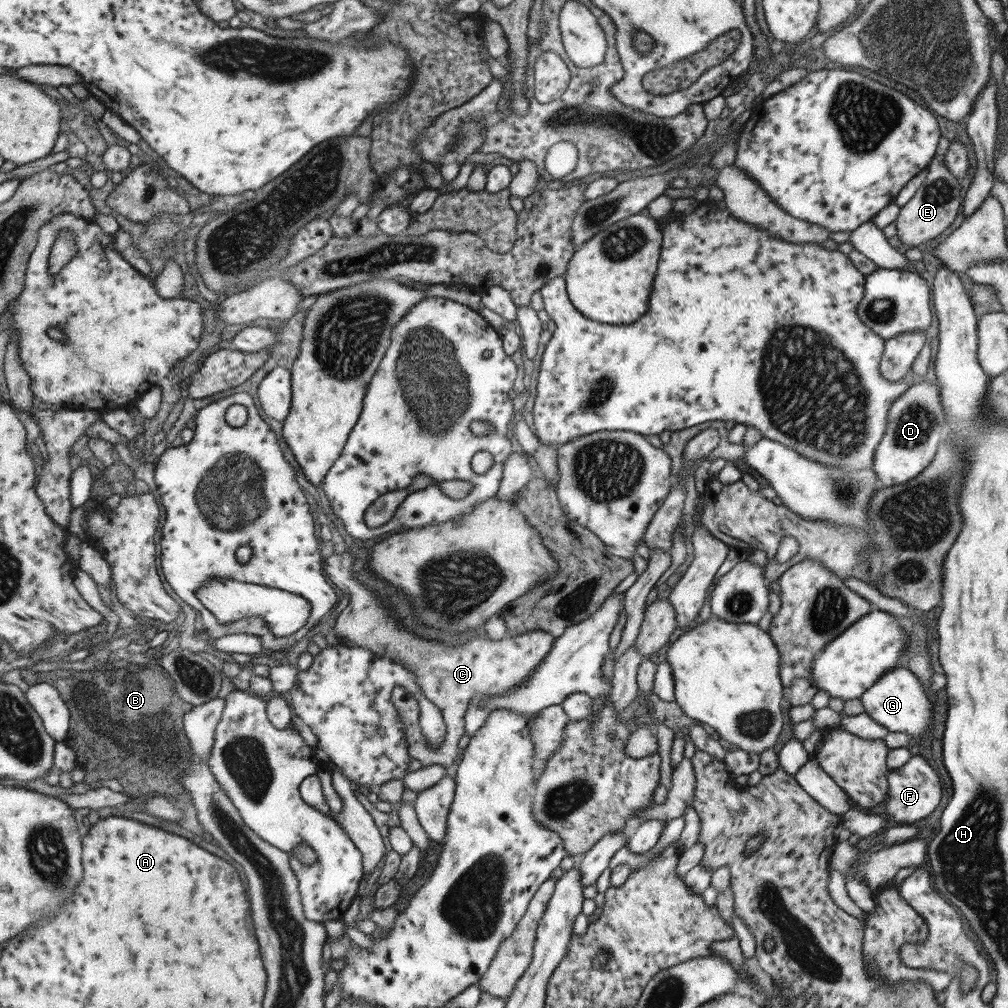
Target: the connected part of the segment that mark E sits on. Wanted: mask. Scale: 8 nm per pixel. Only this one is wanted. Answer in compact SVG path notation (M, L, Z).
M940 136L937 146L936 155L925 168L927 174L921 182L920 187L915 194L899 207L897 219L894 221L897 238L901 243L917 247L919 244L932 240L939 236L946 228L949 227L953 219L957 216L959 204L961 204L961 186L957 179L944 167L942 158L948 147L948 141L945 136Z

